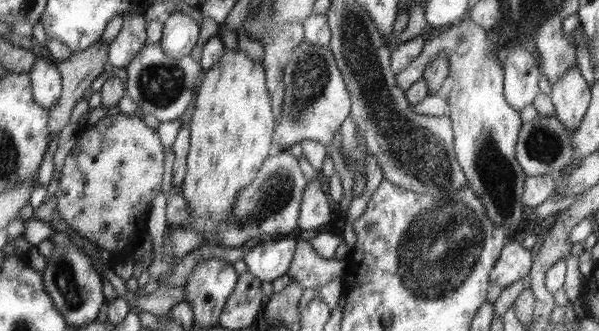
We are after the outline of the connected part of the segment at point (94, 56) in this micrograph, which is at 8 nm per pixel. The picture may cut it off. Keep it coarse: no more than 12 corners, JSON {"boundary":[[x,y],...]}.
{"boundary":[[109,44],[60,61],[62,97],[50,109],[52,142],[94,79],[109,71]]}

